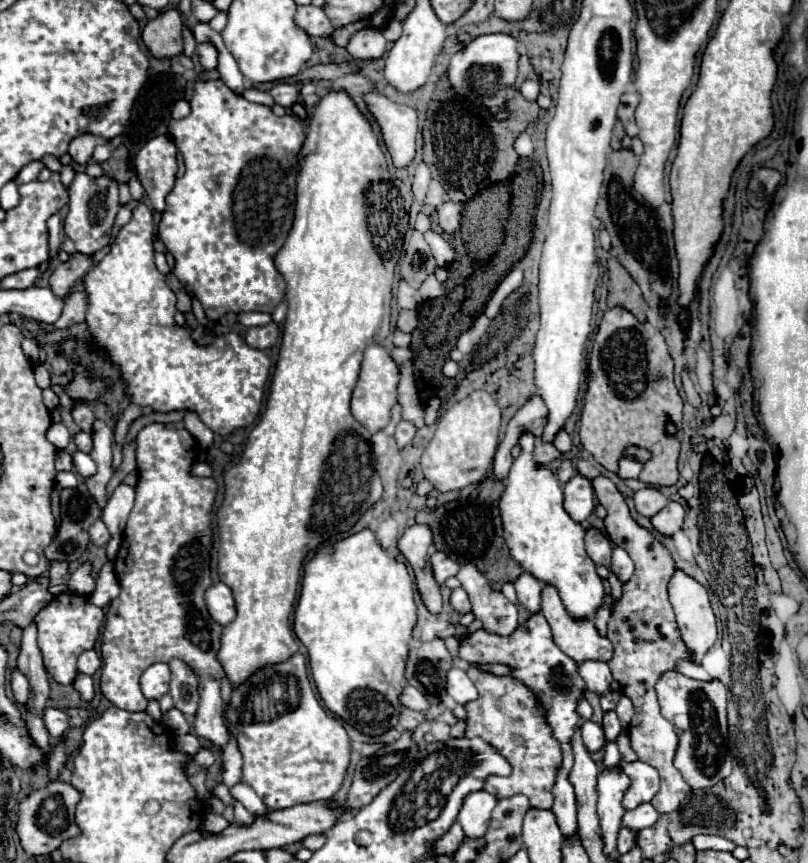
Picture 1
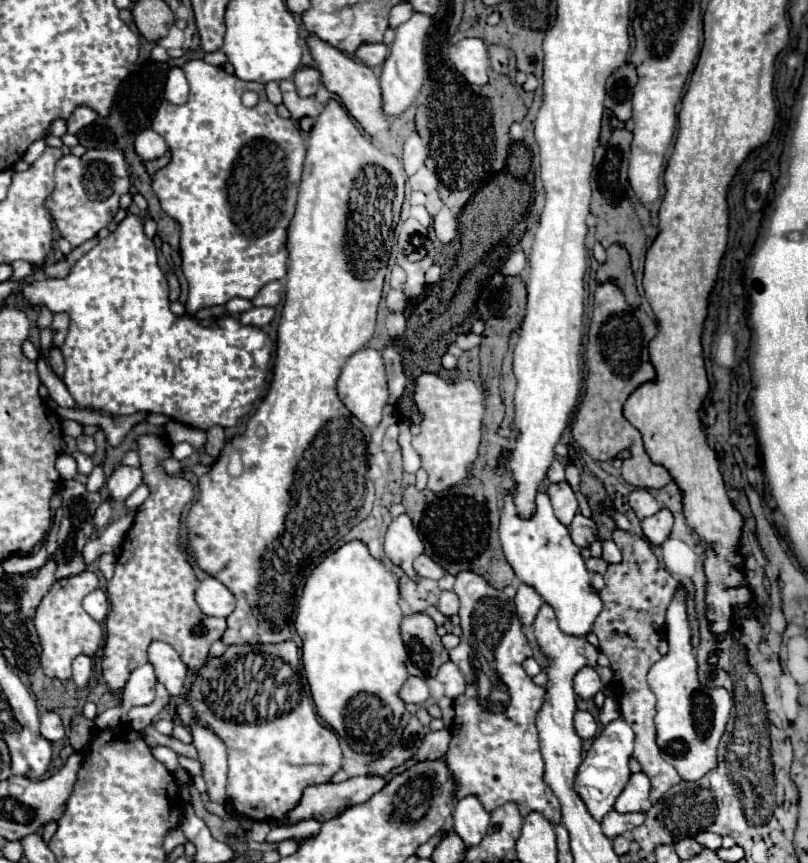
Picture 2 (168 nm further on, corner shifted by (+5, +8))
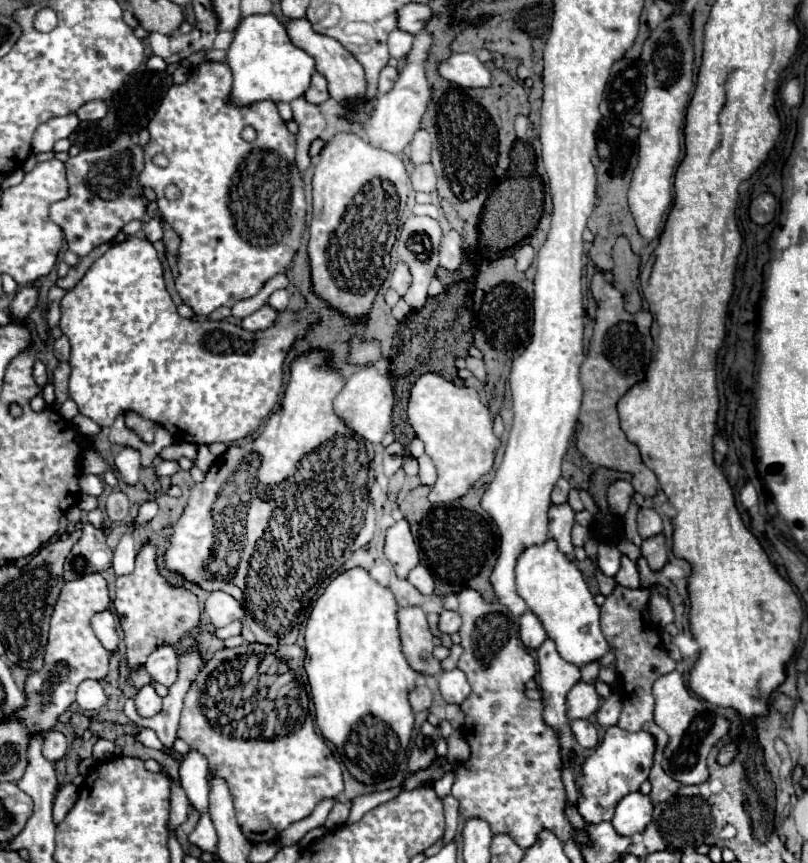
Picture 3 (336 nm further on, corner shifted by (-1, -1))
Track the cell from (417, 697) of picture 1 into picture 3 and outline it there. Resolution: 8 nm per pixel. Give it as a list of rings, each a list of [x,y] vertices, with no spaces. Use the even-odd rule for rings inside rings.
[[[417,686],[411,694],[409,694],[409,702],[413,712],[421,712],[421,710],[429,710],[433,704],[433,696],[431,690],[427,686]]]

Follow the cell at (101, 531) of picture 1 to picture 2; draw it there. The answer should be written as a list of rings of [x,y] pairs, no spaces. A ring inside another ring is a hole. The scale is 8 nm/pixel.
[[[107,499],[107,501],[103,501],[103,503],[99,505],[99,509],[97,509],[97,513],[95,513],[95,525],[97,525],[99,529],[105,527],[107,521],[109,521],[109,517],[111,517],[111,501]]]

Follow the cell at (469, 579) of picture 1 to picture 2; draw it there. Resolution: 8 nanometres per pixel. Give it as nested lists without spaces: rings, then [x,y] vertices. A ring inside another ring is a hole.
[[[461,571],[457,575],[455,593],[459,595],[459,601],[461,601],[459,617],[461,617],[463,635],[461,635],[461,643],[449,651],[449,657],[465,675],[467,691],[453,701],[453,707],[455,707],[455,719],[451,725],[453,739],[449,743],[445,761],[449,767],[451,779],[457,785],[455,785],[456,800],[449,802],[449,805],[455,807],[459,799],[467,795],[475,795],[489,813],[505,803],[515,803],[519,807],[521,817],[527,817],[527,813],[537,811],[547,821],[557,825],[561,823],[559,801],[557,797],[553,797],[553,793],[549,793],[549,787],[543,783],[545,763],[541,761],[539,737],[535,729],[535,715],[537,715],[537,709],[541,707],[545,689],[535,685],[521,665],[527,657],[533,655],[533,649],[527,637],[523,635],[523,625],[519,623],[519,617],[515,613],[515,603],[509,597],[505,603],[503,591],[493,589],[481,575],[473,571]]]

